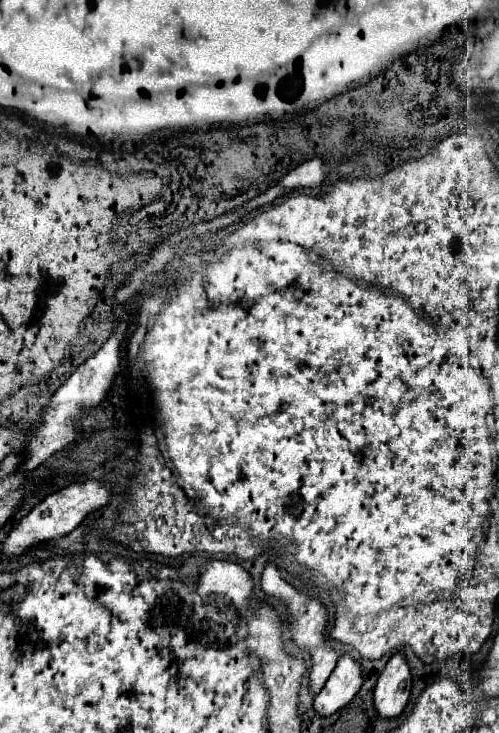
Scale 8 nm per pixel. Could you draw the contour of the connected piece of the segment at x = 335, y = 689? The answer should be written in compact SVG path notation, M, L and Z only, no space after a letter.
M341 655L337 667L327 679L325 687L315 697L315 711L319 715L333 715L337 709L345 707L363 685L363 669L349 655Z

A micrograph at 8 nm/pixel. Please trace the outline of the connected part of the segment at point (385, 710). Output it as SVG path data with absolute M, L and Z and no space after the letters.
M395 653L383 673L379 675L377 689L373 695L375 707L381 717L397 717L411 695L411 669L407 665L405 653Z

